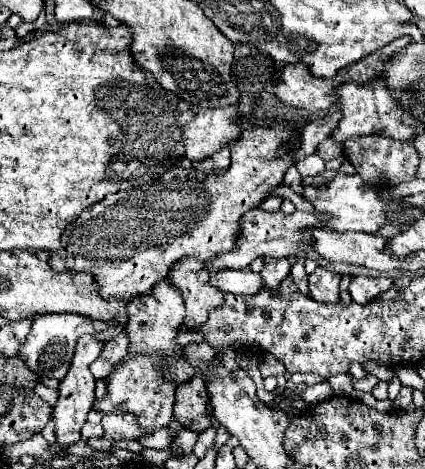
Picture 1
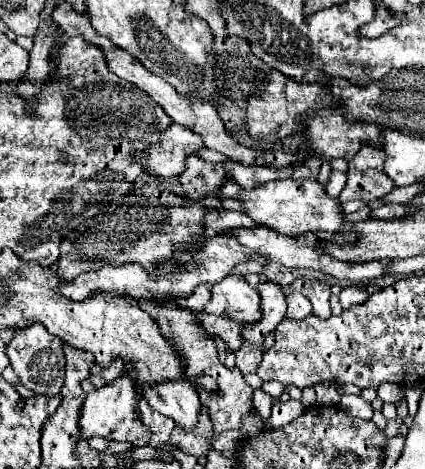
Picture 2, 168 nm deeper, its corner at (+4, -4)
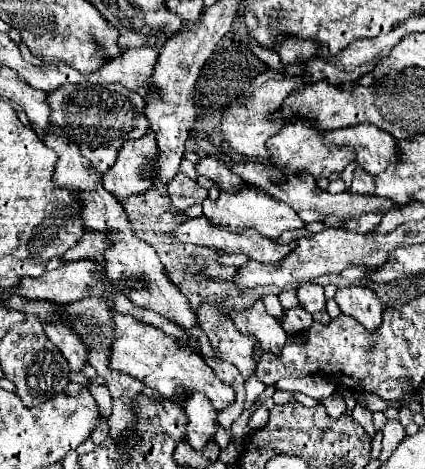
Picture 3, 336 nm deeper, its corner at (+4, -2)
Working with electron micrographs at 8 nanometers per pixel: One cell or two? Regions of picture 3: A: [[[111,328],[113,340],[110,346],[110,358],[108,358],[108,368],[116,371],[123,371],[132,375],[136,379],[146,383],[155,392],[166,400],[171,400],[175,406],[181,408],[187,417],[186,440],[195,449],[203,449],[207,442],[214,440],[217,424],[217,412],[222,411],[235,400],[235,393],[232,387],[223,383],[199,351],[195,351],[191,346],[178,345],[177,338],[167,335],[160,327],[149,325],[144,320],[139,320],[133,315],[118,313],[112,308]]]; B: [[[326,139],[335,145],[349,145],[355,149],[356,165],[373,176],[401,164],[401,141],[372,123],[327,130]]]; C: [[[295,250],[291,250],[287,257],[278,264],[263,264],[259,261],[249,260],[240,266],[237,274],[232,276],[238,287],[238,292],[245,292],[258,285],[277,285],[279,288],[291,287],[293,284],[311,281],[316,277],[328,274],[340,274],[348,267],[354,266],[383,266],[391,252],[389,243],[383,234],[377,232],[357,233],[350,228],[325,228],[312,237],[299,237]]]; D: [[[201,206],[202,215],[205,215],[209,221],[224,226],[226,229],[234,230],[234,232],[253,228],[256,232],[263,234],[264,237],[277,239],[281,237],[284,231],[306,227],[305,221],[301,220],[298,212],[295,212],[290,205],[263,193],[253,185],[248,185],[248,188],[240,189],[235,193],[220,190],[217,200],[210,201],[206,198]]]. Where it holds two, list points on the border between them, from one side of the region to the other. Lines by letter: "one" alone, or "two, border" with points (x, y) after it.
A: two, border (169, 399), (180, 391), (200, 391), (218, 411)
B: one
C: one
D: one

